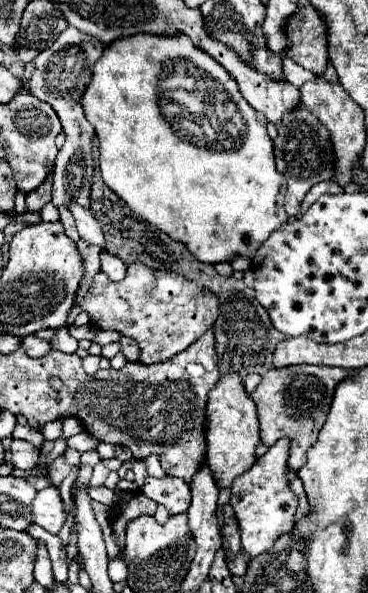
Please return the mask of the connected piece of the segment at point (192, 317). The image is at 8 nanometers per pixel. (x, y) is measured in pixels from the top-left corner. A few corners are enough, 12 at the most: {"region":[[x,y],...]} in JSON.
{"region":[[130,264],[98,272],[78,304],[138,342],[142,364],[186,350],[218,316],[216,294]]}

